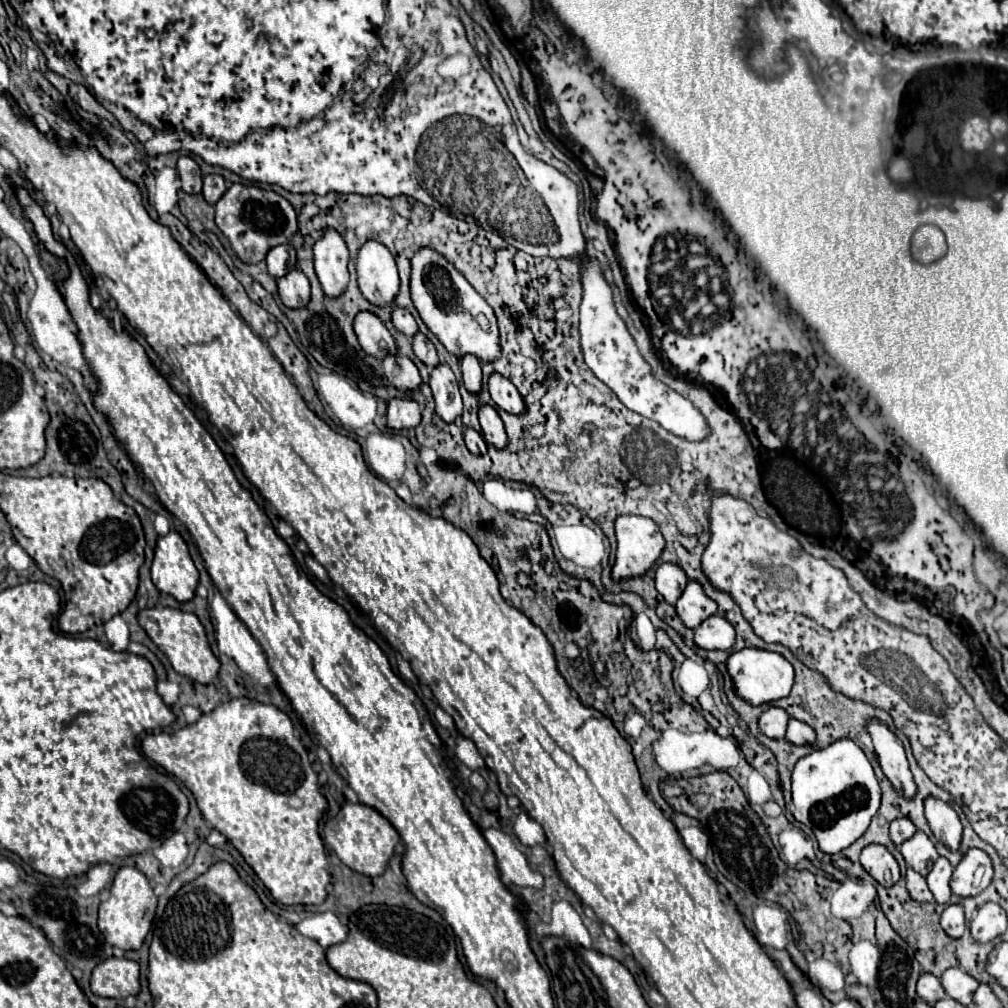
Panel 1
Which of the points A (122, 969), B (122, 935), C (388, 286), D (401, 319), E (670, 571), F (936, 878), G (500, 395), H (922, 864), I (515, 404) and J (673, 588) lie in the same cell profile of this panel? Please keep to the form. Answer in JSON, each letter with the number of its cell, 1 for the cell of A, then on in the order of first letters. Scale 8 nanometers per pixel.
{"A":1,"B":2,"C":3,"D":4,"E":5,"F":6,"G":7,"H":8,"I":7,"J":5}

